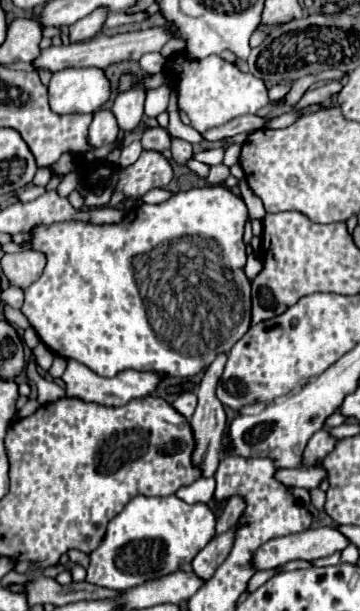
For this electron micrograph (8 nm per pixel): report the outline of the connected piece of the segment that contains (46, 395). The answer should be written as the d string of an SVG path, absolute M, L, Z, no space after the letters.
M32 355L32 357L30 357L30 363L28 363L28 367L26 367L26 375L28 375L28 379L34 381L36 387L38 387L38 401L44 405L44 403L52 403L52 401L56 401L56 399L62 399L62 397L66 395L66 391L64 391L60 385L56 385L54 381L40 377L40 375L36 373L36 363L34 363L34 361L36 361L36 359L34 359L34 355Z

